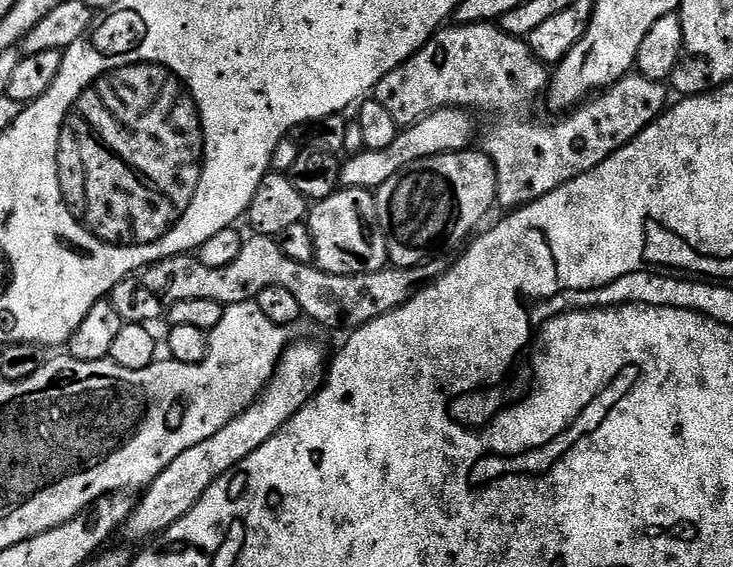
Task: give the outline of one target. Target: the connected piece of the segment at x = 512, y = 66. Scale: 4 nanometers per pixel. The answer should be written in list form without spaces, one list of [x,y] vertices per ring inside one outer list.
[[[492,22],[448,27],[441,27],[410,59],[383,76],[376,83],[374,98],[386,106],[386,111],[394,117],[396,127],[400,130],[416,124],[423,116],[437,112],[440,108],[481,112],[484,115],[482,151],[496,167],[496,199],[504,210],[515,210],[525,204],[532,204],[575,176],[594,170],[594,166],[606,162],[606,158],[631,142],[643,128],[649,128],[669,107],[669,89],[661,81],[629,74],[614,81],[587,102],[573,107],[569,116],[560,116],[556,121],[535,120],[532,117],[532,103],[539,98],[543,88],[545,91],[549,87],[550,72],[544,61],[532,52],[527,39],[511,36]]]

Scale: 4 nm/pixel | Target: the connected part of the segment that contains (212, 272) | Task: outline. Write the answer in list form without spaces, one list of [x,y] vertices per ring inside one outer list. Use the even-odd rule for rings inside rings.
[[[259,234],[251,238],[245,239],[242,254],[238,254],[230,266],[202,266],[200,259],[192,254],[169,256],[166,260],[150,264],[143,271],[134,272],[118,282],[110,293],[110,303],[127,323],[144,324],[159,316],[161,319],[169,308],[190,298],[210,298],[225,306],[241,304],[247,300],[255,301],[259,292],[274,284],[290,290],[290,294],[298,298],[298,306],[305,317],[309,316],[328,328],[355,330],[391,308],[404,304],[421,286],[435,280],[446,268],[440,258],[432,258],[412,268],[385,266],[366,274],[330,274],[316,267],[315,263],[303,264],[295,260],[290,253],[284,252],[279,239]]]

